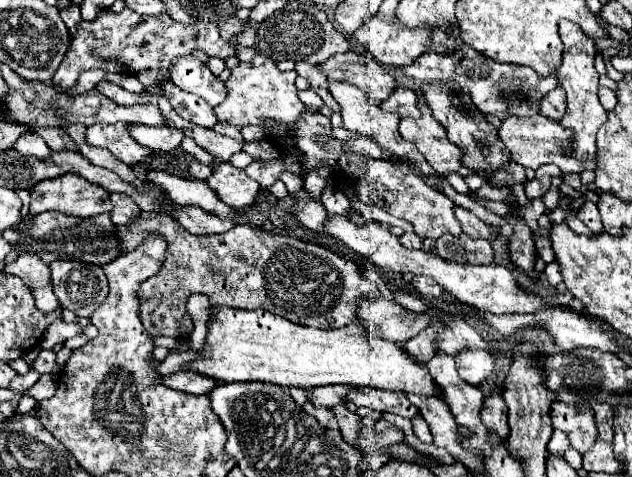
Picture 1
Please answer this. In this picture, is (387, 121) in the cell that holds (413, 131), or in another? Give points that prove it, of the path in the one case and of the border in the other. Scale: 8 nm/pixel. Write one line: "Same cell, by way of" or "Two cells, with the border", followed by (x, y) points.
Two cells, with the border (403, 120), (400, 121), (399, 126), (401, 136), (409, 142), (415, 143), (419, 152), (423, 154), (425, 160), (429, 162), (431, 168), (438, 175)

